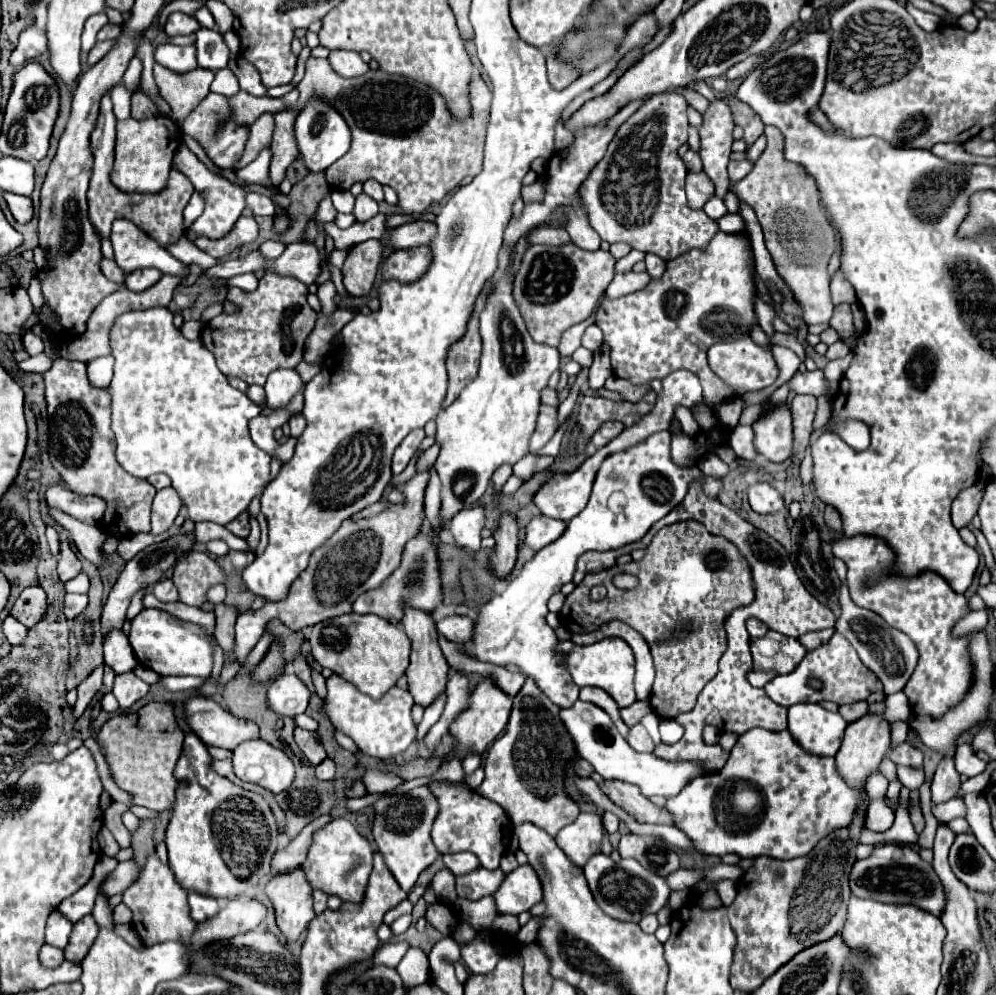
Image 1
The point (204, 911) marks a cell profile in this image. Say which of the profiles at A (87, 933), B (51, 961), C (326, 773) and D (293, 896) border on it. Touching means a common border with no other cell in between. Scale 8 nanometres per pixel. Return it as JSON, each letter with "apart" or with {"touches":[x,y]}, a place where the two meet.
{"A":"apart","B":"apart","C":"apart","D":"apart"}

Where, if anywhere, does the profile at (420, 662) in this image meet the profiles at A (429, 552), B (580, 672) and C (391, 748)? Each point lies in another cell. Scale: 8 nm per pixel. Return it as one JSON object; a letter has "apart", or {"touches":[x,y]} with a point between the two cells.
{"A":{"touches":[415,609]},"B":"apart","C":{"touches":[411,697]}}

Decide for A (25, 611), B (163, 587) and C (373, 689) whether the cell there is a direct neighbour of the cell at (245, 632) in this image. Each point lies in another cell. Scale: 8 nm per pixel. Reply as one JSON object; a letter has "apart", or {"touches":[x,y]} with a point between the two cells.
{"A":"apart","B":"apart","C":{"touches":[329,619]}}

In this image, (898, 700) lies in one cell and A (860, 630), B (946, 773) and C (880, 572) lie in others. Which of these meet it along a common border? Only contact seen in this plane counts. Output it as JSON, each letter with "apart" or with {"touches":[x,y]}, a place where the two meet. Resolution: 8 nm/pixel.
{"A":{"touches":[894,692]},"B":"apart","C":{"touches":[908,700]}}

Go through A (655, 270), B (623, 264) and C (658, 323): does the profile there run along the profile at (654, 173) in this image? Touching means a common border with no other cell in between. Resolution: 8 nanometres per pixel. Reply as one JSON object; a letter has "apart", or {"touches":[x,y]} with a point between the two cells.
{"A":{"touches":[656,255]},"B":{"touches":[639,249]},"C":{"touches":[693,247]}}

